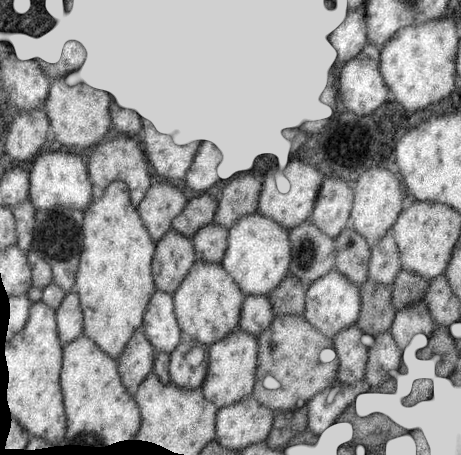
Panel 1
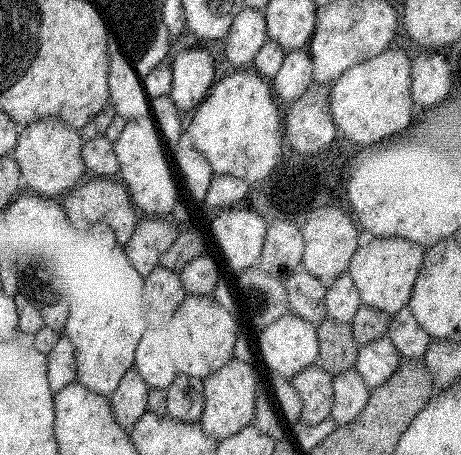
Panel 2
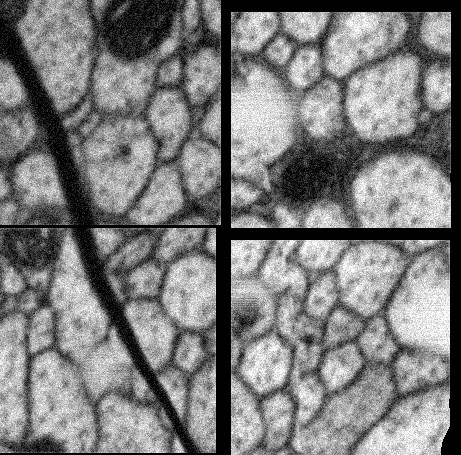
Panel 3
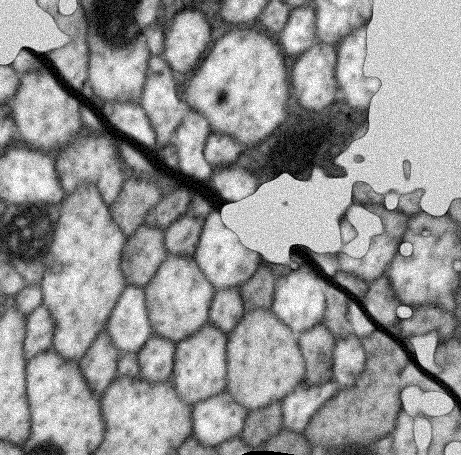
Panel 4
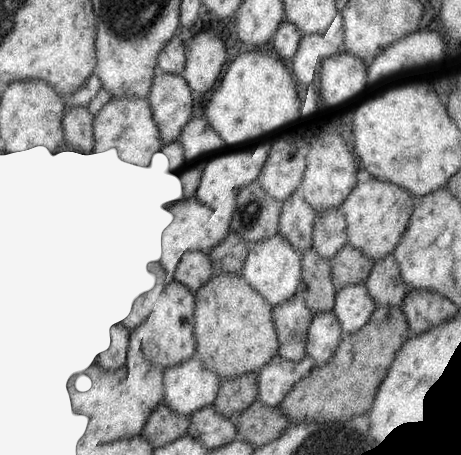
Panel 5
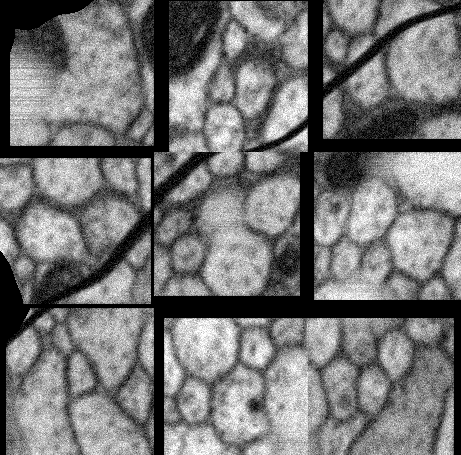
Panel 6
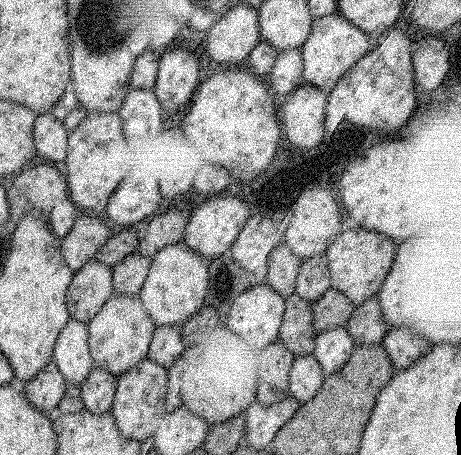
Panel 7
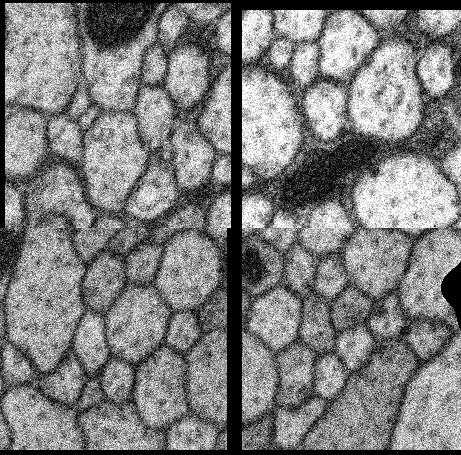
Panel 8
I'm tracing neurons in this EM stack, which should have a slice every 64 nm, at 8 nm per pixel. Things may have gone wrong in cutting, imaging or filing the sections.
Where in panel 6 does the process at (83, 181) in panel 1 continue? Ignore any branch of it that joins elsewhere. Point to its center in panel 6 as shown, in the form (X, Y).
(44, 234)

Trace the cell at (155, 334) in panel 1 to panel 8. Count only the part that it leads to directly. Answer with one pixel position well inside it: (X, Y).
(90, 347)

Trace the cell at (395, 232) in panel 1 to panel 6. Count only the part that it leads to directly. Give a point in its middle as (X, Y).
(419, 239)

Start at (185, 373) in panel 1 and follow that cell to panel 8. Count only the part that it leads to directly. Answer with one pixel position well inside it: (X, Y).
(117, 379)

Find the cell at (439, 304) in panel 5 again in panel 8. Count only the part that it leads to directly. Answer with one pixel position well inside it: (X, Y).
(425, 338)

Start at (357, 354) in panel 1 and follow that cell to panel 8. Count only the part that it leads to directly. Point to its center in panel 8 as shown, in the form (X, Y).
(295, 365)

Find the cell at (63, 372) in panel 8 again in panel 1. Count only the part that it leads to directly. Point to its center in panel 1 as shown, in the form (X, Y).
(136, 361)

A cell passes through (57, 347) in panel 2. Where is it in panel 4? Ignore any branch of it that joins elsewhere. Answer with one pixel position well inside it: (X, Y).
(38, 328)

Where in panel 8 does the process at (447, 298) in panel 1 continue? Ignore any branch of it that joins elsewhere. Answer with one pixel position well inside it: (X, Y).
(386, 321)

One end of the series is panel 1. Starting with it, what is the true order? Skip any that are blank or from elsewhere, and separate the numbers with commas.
1, 2, 3, 4, 5, 6, 7, 8

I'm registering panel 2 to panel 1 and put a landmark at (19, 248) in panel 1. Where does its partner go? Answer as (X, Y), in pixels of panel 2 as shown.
(7, 299)

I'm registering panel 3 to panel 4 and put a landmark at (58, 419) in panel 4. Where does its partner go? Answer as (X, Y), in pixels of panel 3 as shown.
(59, 415)

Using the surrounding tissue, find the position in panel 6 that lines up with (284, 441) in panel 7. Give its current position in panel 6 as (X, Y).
(360, 451)

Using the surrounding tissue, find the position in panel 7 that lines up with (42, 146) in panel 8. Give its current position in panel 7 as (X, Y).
(28, 140)

